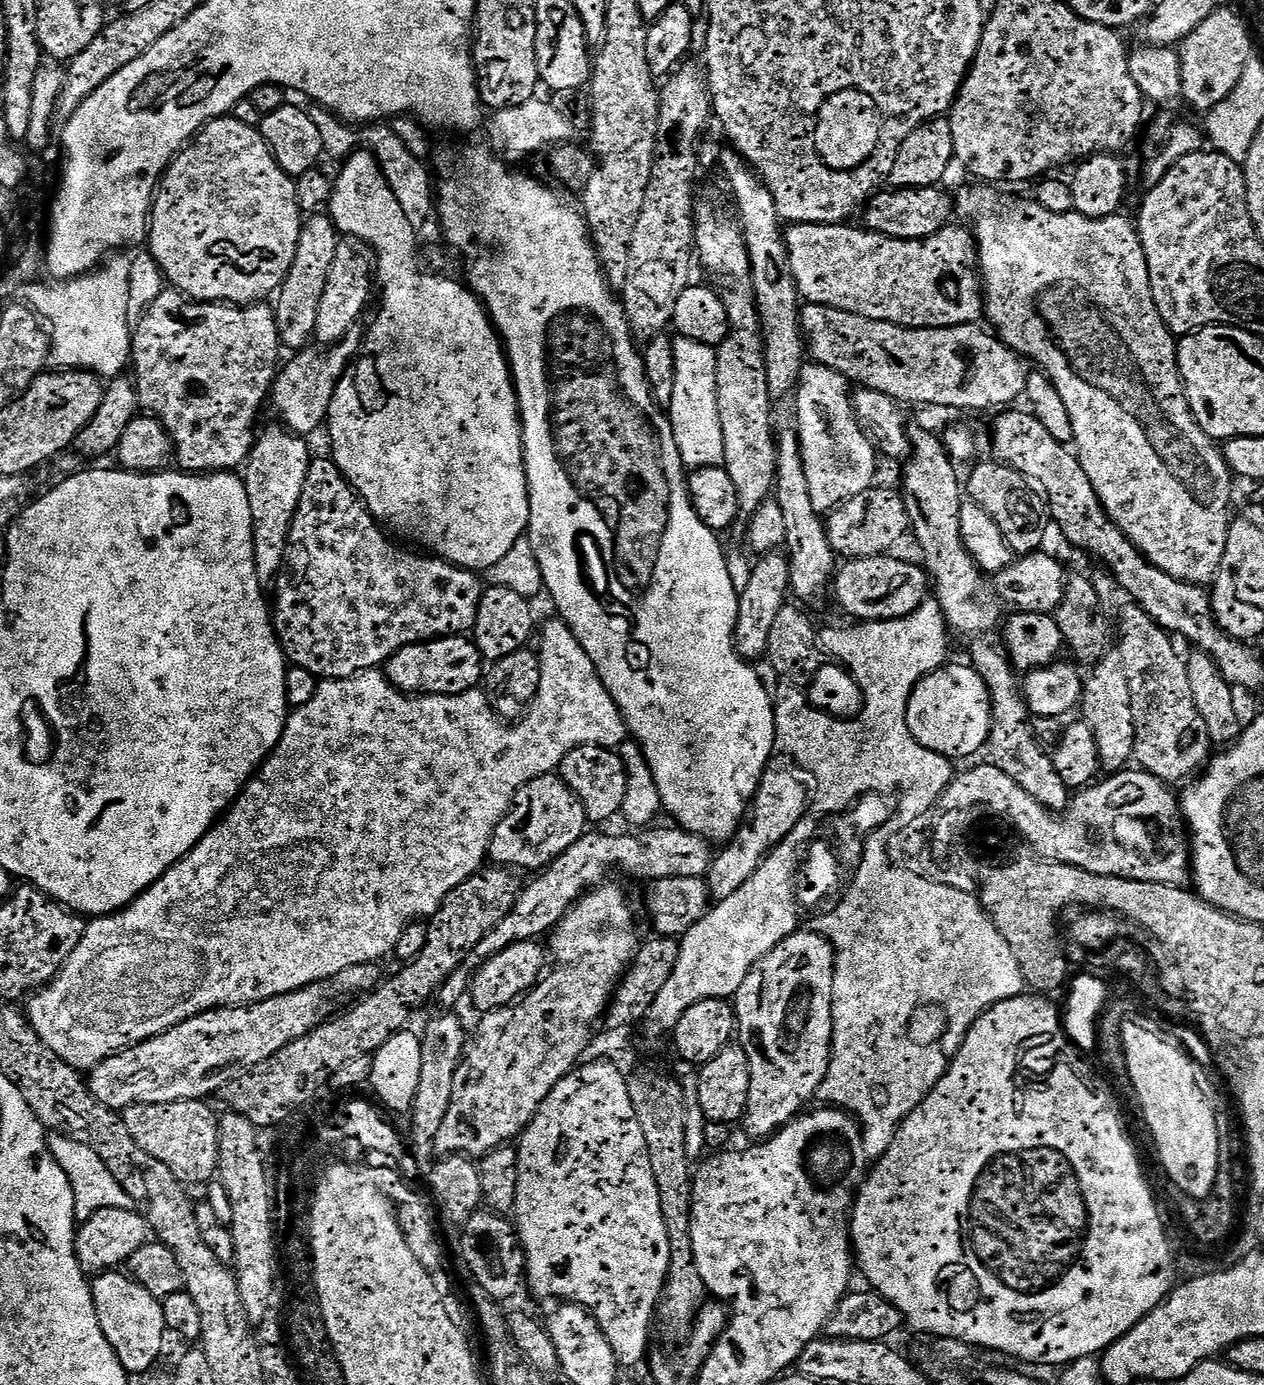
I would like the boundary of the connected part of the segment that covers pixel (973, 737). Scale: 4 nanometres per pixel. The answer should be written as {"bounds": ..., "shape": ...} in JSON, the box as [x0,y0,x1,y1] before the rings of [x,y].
{"bounds":[906,662,994,762],"shape":[[[948,662],[943,668],[923,676],[912,689],[906,706],[910,734],[914,734],[926,750],[934,750],[934,754],[942,754],[953,762],[974,755],[984,743],[989,743],[994,732],[992,699],[986,682],[975,668],[964,664]]]}

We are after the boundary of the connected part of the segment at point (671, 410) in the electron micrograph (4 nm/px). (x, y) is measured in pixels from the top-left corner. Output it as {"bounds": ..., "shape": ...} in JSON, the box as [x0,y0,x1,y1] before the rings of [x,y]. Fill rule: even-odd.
{"bounds":[666,338,723,469],"shape":[[[680,338],[673,343],[672,350],[675,364],[673,400],[666,407],[666,415],[680,451],[680,461],[691,469],[723,465],[722,426],[716,397],[716,348]]]}

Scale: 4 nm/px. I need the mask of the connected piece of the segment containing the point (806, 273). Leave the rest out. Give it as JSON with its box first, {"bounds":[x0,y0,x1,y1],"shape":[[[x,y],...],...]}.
{"bounds":[783,222,982,328],"shape":[[[848,222],[794,224],[783,233],[784,248],[788,252],[787,275],[807,303],[825,304],[903,328],[949,328],[976,324],[981,319],[982,284],[974,271],[976,245],[967,227],[949,226],[921,240],[894,240],[881,232],[870,232],[867,227],[851,228],[850,225]]]}

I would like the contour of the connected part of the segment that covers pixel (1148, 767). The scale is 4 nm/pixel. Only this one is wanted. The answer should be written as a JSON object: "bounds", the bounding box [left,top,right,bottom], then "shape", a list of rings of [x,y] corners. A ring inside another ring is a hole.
{"bounds":[1118,607,1210,781],"shape":[[[1129,607],[1120,612],[1118,659],[1130,692],[1132,726],[1136,735],[1134,760],[1140,763],[1137,765],[1143,771],[1162,781],[1187,781],[1205,767],[1210,756],[1206,722],[1202,722],[1202,714],[1198,714],[1198,706],[1194,706],[1184,661],[1176,650],[1173,637],[1159,628],[1143,609]]]}

